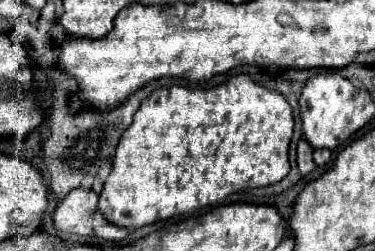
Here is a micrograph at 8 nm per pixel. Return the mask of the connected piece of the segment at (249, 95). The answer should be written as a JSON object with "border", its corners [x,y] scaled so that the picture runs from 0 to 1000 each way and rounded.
{"border":[[[656,295],[619,303],[608,327],[560,359],[507,359],[491,343],[427,351],[379,406],[357,454],[357,486],[309,582],[304,669],[267,773],[267,837],[283,876],[309,900],[363,916],[416,876],[565,821],[608,773],[656,749],[736,733],[773,685],[768,582],[779,526],[784,462],[768,398],[747,367],[693,343]]]}

